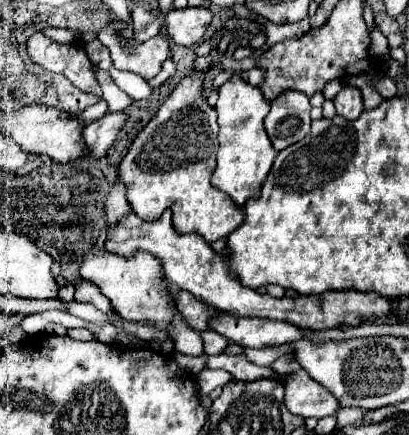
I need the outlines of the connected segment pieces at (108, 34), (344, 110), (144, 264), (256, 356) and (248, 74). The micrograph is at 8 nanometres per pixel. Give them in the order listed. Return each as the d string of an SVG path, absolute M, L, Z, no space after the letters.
M114 20L108 22L100 32L98 40L110 50L112 62L118 70L128 70L144 80L154 78L164 60L170 56L170 42L164 36L154 36L146 42L136 42L134 38L120 38L122 30L114 26Z
M344 86L334 98L334 106L336 106L336 112L346 120L356 120L364 110L362 92L354 86Z
M92 250L92 252L84 254L80 274L82 274L84 280L96 284L102 290L102 294L112 302L116 314L120 314L122 318L150 320L160 330L166 330L172 336L172 340L178 346L178 352L190 354L190 356L204 356L200 334L190 330L182 320L178 320L174 316L176 306L172 304L172 296L168 294L168 284L164 280L162 266L152 254L138 252L132 258L122 258L122 256L116 256L116 254L110 254L110 252Z
M287 344L276 346L276 348L268 348L268 350L254 350L254 348L246 348L244 350L244 356L258 364L258 366L270 366L274 360L278 360L282 354L288 354L292 352L291 348Z
M255 67L251 70L243 71L242 78L249 84L258 86L264 81L264 72L260 68Z

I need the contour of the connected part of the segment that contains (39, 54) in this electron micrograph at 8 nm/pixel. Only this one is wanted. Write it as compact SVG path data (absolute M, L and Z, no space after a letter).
M36 32L28 38L26 48L32 62L40 64L50 72L64 74L76 88L88 94L102 96L102 90L96 82L92 64L86 56L82 42L76 40L72 44L56 44L50 38L46 38L42 32Z

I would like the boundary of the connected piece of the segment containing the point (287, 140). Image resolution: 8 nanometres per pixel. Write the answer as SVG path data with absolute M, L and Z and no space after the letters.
M282 92L276 96L264 126L272 146L280 152L310 132L310 100L302 92Z

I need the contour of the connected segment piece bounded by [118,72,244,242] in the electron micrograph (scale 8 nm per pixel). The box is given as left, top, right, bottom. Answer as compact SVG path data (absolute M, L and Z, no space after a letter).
M194 72L182 78L158 114L132 142L118 166L118 176L126 186L132 212L142 220L156 220L170 208L172 224L180 234L196 232L206 242L216 242L232 234L244 222L244 212L228 194L210 184L216 168L218 124L216 110L202 94L204 78L206 72Z

